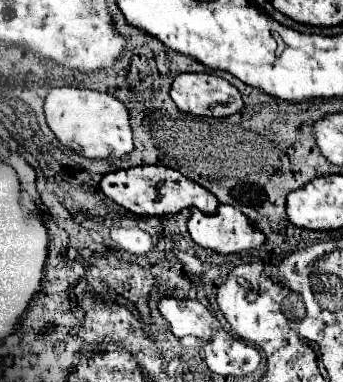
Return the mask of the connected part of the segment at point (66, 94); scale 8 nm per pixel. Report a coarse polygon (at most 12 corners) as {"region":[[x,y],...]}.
{"region":[[54,87],[56,139],[88,159],[132,151],[126,107],[108,93]]}

